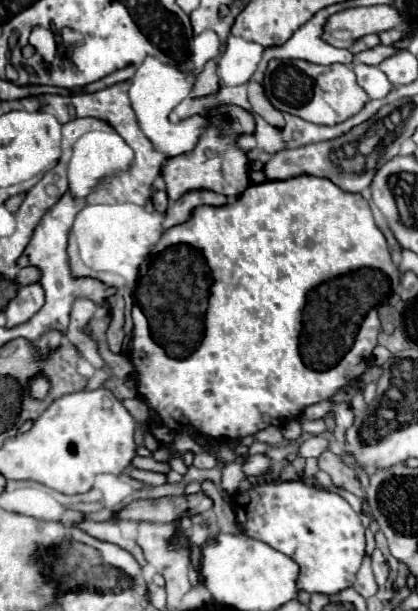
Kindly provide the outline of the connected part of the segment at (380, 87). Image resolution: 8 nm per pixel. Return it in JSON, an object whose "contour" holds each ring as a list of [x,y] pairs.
{"contour":[[[357,63],[353,67],[353,71],[357,75],[357,83],[365,89],[369,99],[383,99],[393,89],[393,85],[389,83],[389,79],[385,77],[385,73],[379,67],[369,67],[369,65]]]}

